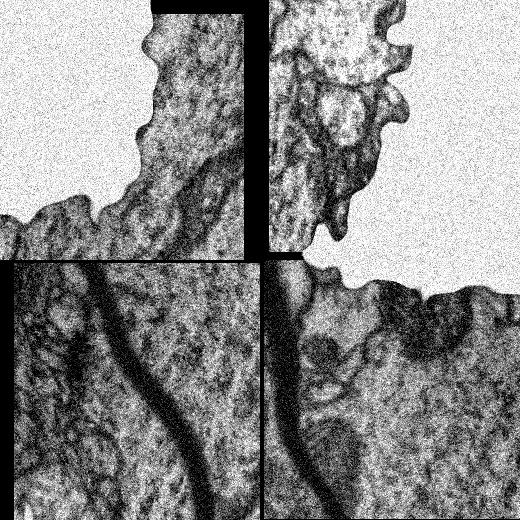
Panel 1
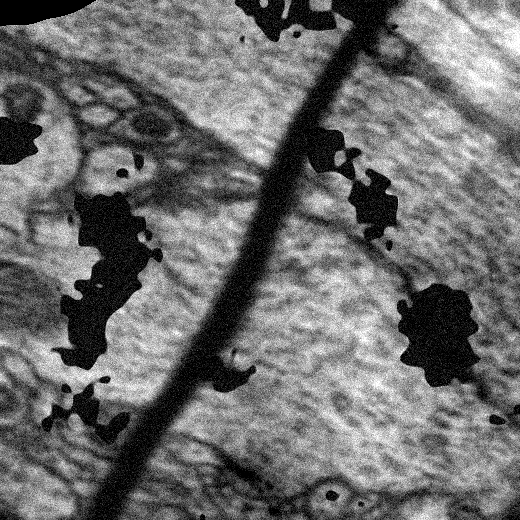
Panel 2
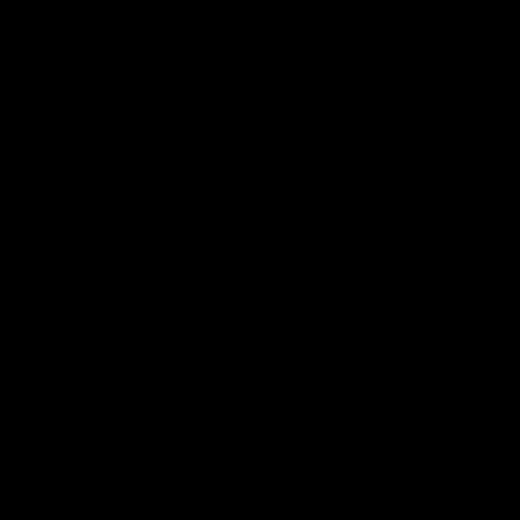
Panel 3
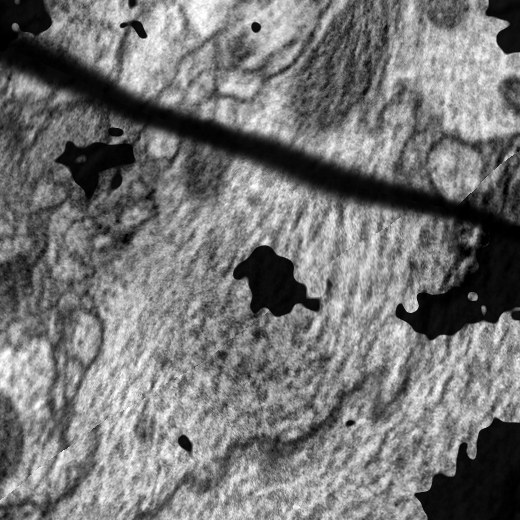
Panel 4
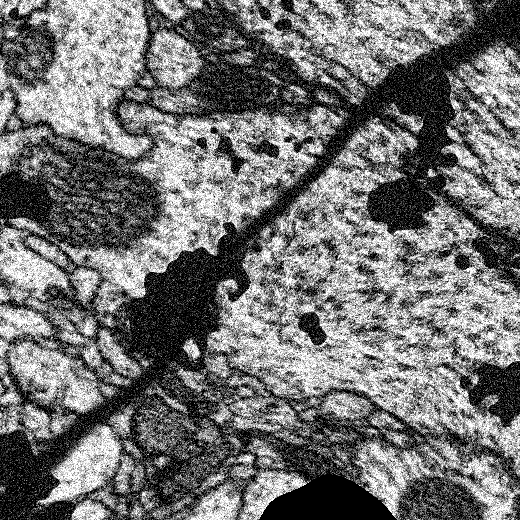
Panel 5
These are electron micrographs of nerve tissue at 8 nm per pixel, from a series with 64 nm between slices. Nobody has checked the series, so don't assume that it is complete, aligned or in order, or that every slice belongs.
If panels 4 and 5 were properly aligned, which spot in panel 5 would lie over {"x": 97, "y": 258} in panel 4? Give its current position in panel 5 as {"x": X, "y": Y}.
{"x": 265, "y": 394}

